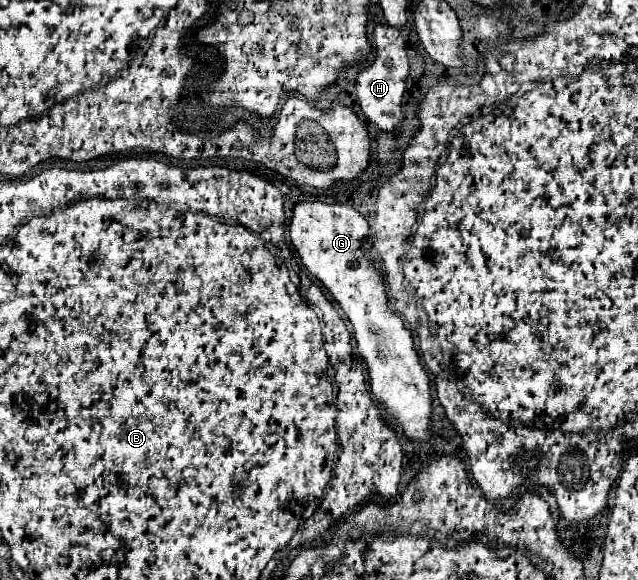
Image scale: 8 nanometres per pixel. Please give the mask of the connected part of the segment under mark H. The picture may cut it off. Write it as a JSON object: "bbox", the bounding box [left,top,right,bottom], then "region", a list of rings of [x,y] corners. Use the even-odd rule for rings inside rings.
{"bbox":[356,26,408,132],"region":[[[376,26],[374,30],[376,46],[378,46],[378,58],[362,66],[358,78],[356,78],[356,96],[358,104],[364,112],[364,116],[374,122],[382,132],[394,132],[400,122],[404,120],[402,112],[402,100],[406,92],[406,78],[408,78],[408,56],[404,50],[404,40],[400,36],[398,28],[390,26]]]}

